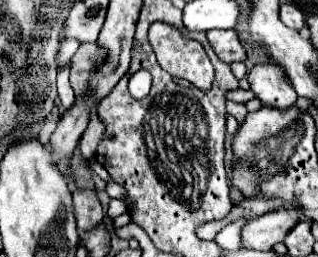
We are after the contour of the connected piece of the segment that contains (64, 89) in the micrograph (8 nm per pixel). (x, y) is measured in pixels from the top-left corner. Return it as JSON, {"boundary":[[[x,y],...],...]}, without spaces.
{"boundary":[[[70,64],[57,75],[57,91],[62,106],[69,109],[75,101],[75,94],[69,82]]]}

